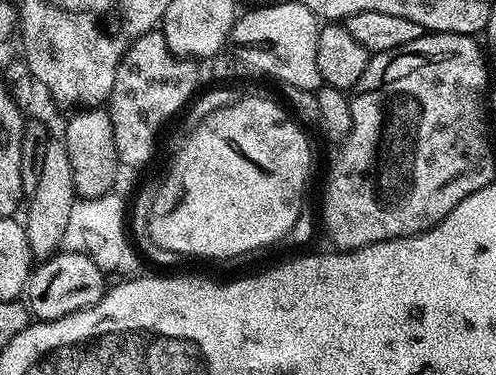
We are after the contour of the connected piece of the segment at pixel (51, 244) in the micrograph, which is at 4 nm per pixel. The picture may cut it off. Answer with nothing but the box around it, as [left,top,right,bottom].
[22,138,77,259]

